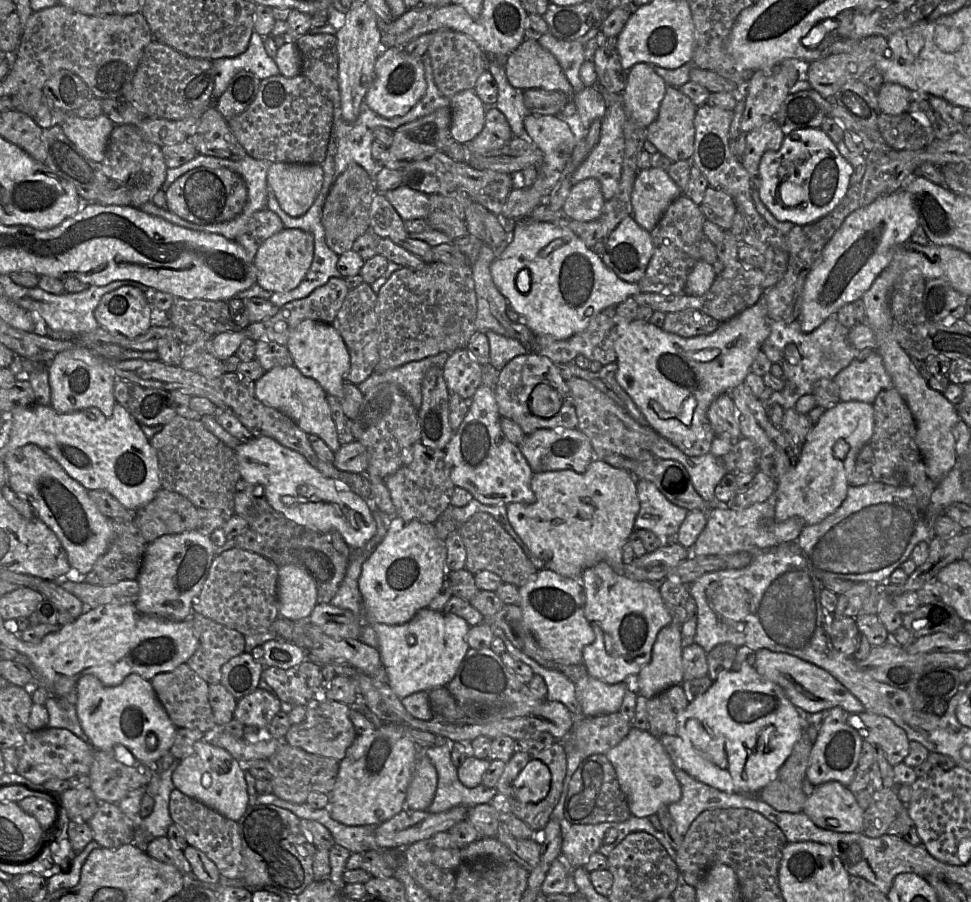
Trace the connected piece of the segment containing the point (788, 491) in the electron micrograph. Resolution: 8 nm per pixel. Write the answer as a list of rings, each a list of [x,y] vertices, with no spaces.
[[[839,401],[834,407],[826,409],[821,419],[809,432],[798,462],[777,481],[774,493],[775,521],[783,522],[797,517],[808,525],[814,525],[834,513],[847,496],[849,477],[856,467],[857,455],[866,444],[869,444],[873,432],[873,404],[860,401]]]

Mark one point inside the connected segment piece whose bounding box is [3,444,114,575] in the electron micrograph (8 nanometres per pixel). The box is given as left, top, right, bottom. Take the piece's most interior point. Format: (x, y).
(60, 502)

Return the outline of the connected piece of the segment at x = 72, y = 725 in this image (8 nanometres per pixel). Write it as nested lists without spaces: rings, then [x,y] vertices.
[[[48,697],[44,704],[49,714],[48,727],[67,729],[86,743],[90,743],[83,731],[76,706],[67,699]]]

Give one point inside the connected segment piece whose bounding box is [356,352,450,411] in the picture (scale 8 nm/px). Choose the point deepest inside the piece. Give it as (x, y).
(408, 377)

